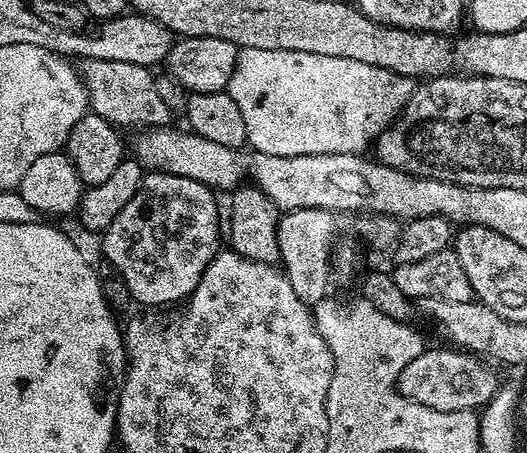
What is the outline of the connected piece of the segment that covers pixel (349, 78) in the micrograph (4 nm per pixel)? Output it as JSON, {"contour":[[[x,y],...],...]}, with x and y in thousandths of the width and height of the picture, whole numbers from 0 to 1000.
{"contour":[[[467,104],[450,124],[450,150],[435,181],[431,205],[454,232],[454,249],[461,249],[465,269],[463,305],[472,307],[471,322],[482,333],[514,338],[522,347],[567,347],[569,342],[596,342],[598,338],[677,338],[717,307],[742,274],[759,256],[767,234],[784,212],[787,183],[774,166],[759,166],[712,143],[696,143],[689,135],[660,130],[658,126],[624,126],[613,117],[579,117],[552,108],[484,108]]]}

